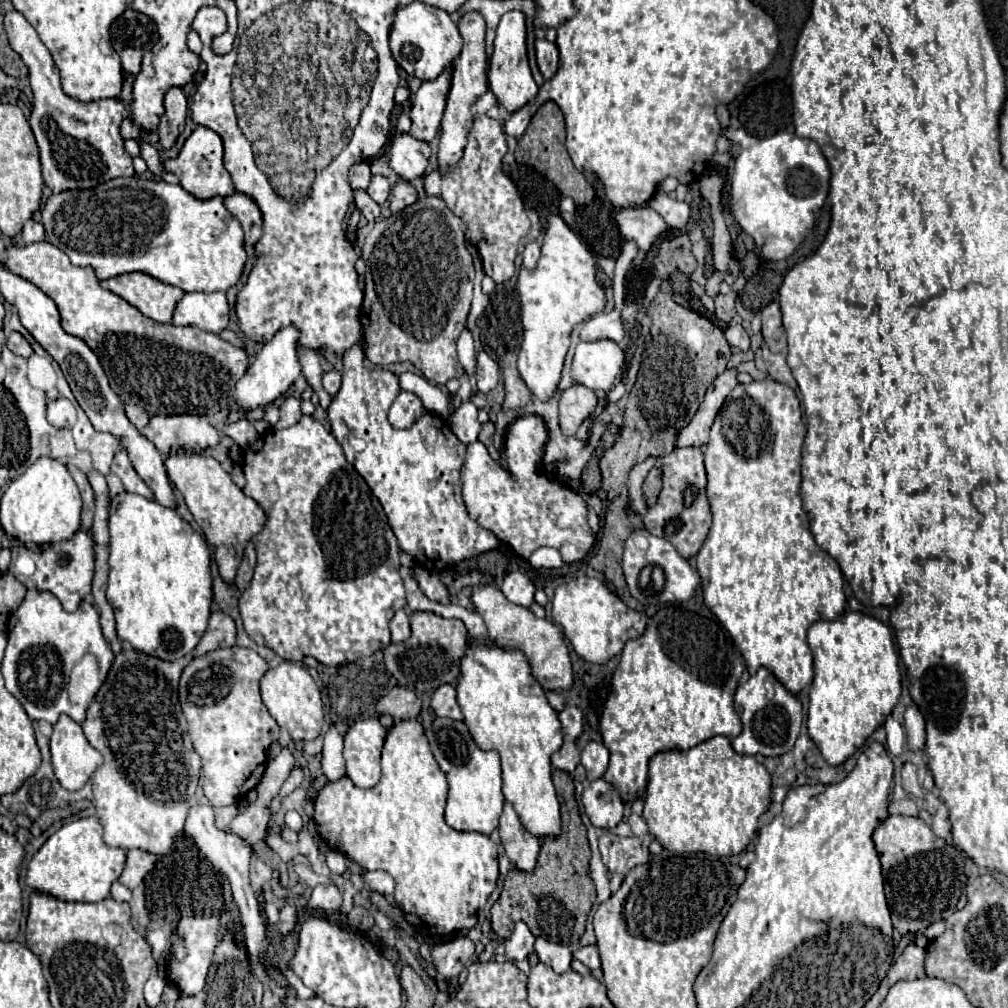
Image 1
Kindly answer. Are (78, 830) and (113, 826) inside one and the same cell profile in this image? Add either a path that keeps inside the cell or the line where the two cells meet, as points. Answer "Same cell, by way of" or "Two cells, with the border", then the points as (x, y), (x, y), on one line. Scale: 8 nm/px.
Two cells, with the border (98, 818), (100, 824), (102, 824), (103, 826), (104, 842), (108, 846), (123, 848), (127, 851)

